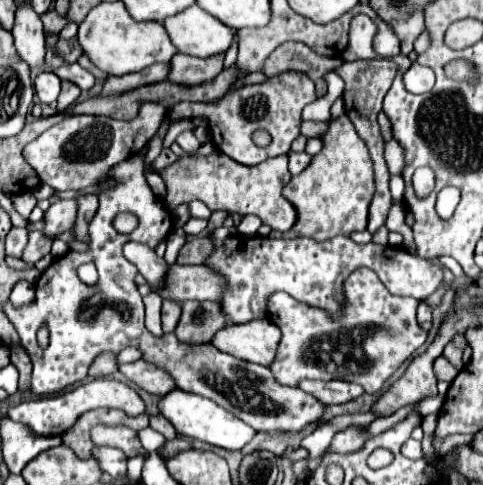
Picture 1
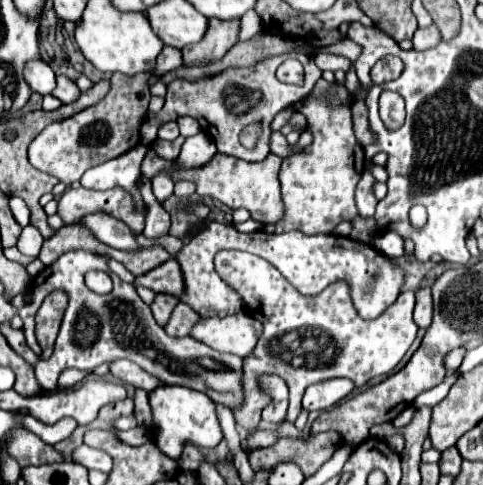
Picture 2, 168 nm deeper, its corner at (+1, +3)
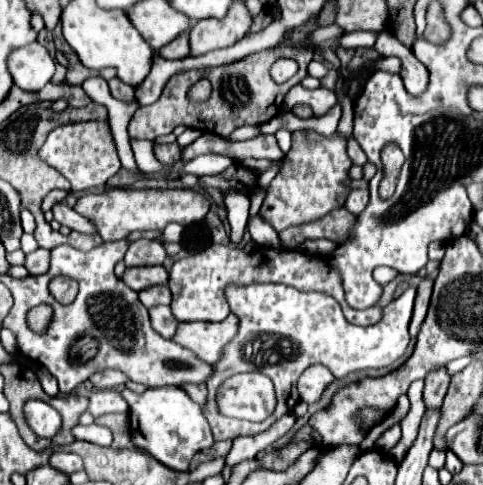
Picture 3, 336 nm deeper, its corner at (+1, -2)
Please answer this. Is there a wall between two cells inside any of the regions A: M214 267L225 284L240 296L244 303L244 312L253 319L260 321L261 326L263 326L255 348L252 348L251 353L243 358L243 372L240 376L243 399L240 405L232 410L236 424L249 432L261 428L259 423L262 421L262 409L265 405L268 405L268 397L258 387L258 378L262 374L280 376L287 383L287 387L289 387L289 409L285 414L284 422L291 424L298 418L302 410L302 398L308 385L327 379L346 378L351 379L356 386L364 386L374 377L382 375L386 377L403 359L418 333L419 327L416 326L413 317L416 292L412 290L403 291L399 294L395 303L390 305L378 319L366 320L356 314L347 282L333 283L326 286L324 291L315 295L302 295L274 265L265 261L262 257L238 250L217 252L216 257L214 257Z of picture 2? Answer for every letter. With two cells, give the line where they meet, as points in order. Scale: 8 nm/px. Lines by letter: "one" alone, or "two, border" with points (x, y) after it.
A: one

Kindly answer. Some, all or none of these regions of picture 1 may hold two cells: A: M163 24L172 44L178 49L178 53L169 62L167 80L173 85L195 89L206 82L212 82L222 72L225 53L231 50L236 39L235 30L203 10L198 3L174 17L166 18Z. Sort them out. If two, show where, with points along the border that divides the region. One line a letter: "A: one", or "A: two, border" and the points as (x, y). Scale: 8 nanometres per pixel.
A: two, border (178, 53), (188, 53), (198, 57), (207, 57), (217, 53), (224, 55)

